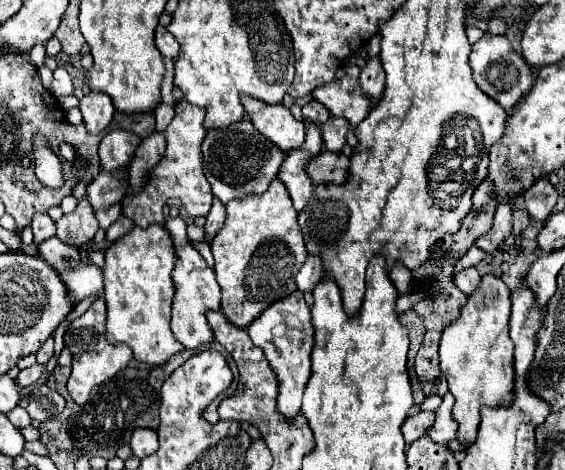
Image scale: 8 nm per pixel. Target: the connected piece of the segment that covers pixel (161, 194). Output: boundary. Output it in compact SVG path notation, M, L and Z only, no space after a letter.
M183 100L177 102L175 118L165 130L167 150L165 150L161 162L153 168L145 190L141 190L139 194L129 194L121 200L123 214L129 220L133 220L137 226L147 228L147 224L151 224L151 222L161 222L163 204L169 198L181 198L189 216L205 216L209 212L213 192L211 192L211 184L207 182L207 178L203 174L203 152L201 152L201 144L205 138L203 118L205 118L203 108L183 102Z

